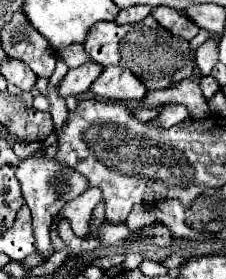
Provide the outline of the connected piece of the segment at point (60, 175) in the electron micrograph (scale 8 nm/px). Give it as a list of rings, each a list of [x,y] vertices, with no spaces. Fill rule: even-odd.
[[[32,156],[28,160],[22,160],[18,170],[16,170],[16,178],[22,184],[24,200],[26,200],[28,208],[32,210],[32,228],[34,228],[34,238],[36,238],[36,252],[42,256],[42,260],[48,260],[54,254],[54,244],[50,240],[52,218],[58,214],[58,210],[66,202],[80,196],[88,188],[88,182],[84,182],[84,176],[76,176],[76,172],[64,168],[64,164],[56,164],[56,160],[48,158],[48,156],[42,156],[42,158]]]

